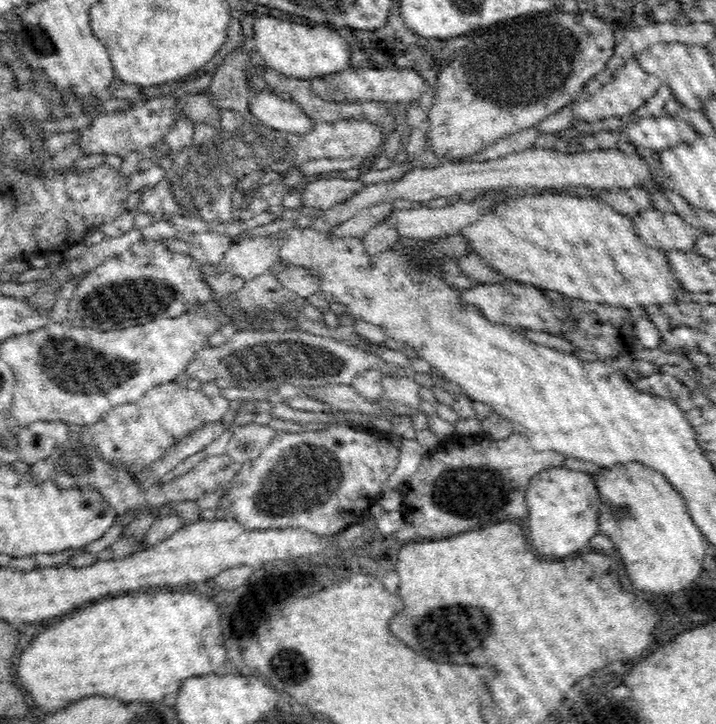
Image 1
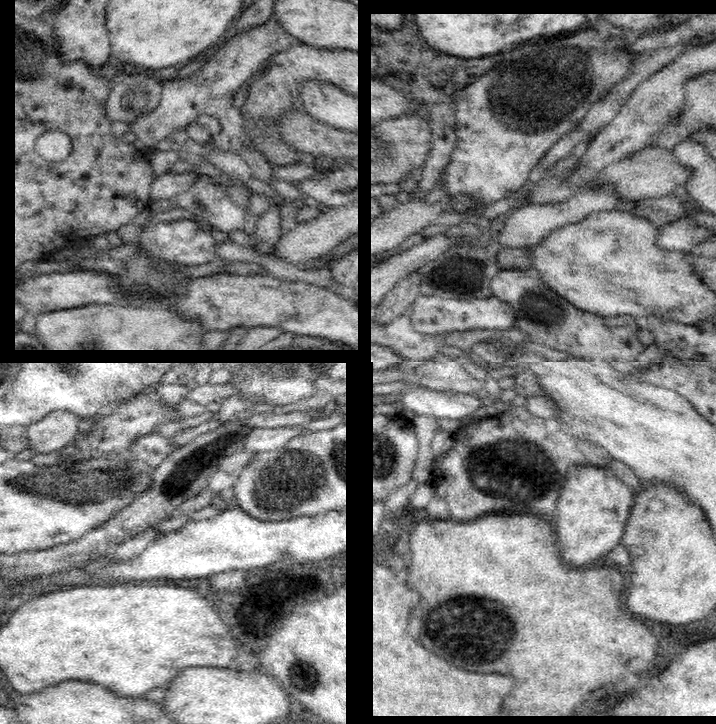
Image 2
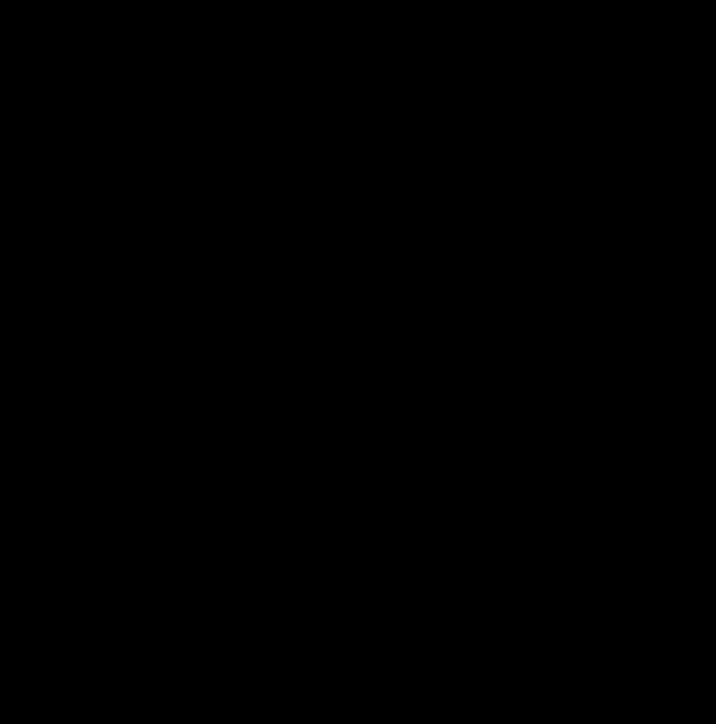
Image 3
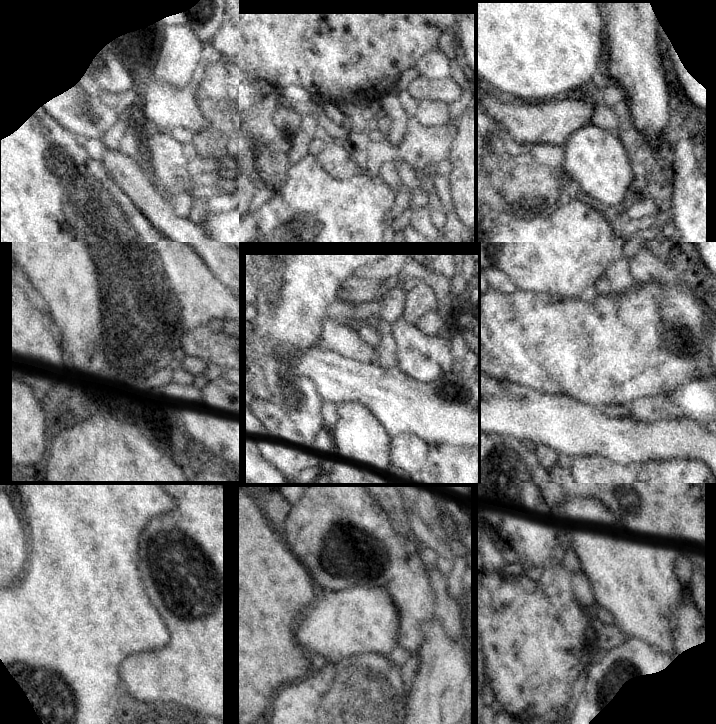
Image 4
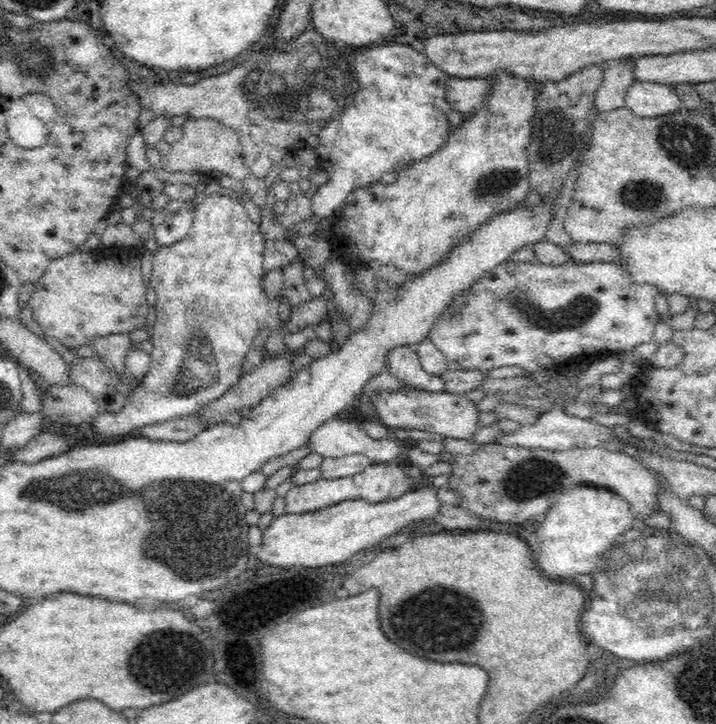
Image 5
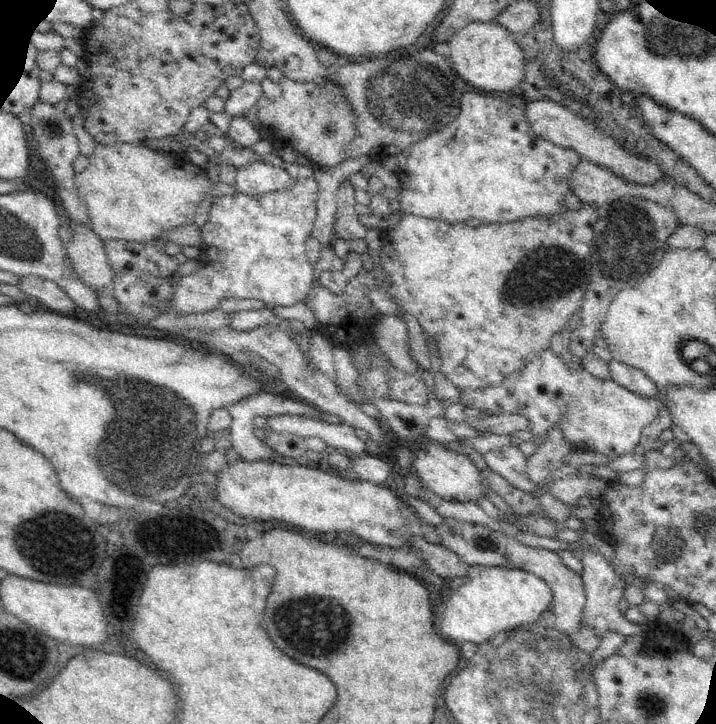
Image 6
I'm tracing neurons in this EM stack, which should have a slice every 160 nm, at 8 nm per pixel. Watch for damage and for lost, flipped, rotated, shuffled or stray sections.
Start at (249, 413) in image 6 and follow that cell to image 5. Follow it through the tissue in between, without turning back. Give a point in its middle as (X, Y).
(377, 483)

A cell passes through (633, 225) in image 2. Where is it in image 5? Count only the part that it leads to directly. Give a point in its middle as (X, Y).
(709, 254)

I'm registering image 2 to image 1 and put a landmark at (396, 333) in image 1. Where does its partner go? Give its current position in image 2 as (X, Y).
(432, 342)

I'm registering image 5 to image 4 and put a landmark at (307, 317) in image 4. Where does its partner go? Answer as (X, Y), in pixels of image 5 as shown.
(268, 373)

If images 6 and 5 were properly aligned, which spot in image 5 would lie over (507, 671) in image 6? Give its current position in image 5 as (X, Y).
(628, 588)

